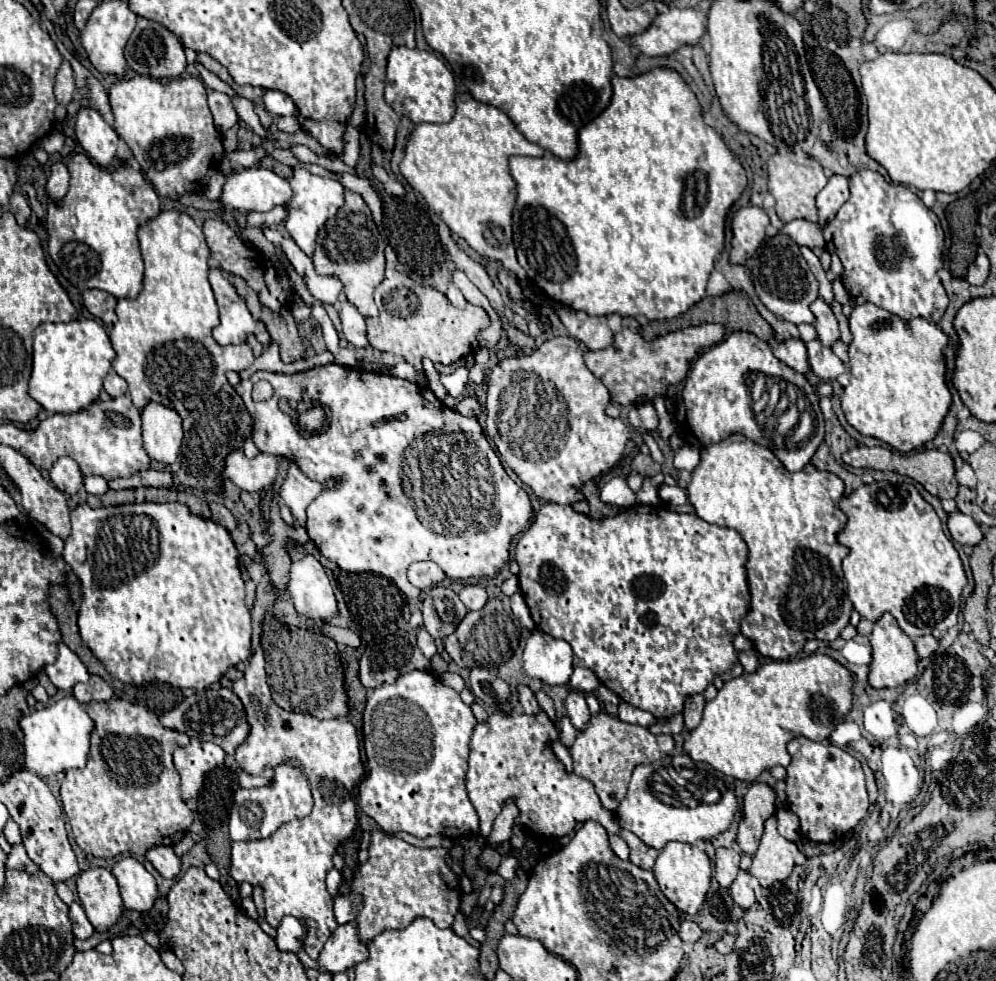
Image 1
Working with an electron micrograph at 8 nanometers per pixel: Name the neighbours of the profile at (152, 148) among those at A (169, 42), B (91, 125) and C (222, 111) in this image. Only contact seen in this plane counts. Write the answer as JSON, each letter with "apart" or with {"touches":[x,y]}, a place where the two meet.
{"A":{"touches":[166,80]},"B":{"touches":[117,134]},"C":{"touches":[211,114]}}

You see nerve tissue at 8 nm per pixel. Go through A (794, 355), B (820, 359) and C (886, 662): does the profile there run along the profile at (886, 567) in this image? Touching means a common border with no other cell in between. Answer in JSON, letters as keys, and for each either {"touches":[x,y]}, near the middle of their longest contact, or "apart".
{"A":"apart","B":"apart","C":{"touches":[896,623]}}

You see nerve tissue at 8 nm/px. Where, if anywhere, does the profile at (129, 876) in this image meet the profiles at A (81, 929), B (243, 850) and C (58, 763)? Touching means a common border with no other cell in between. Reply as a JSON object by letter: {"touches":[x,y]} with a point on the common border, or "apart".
{"A":"apart","B":"apart","C":"apart"}

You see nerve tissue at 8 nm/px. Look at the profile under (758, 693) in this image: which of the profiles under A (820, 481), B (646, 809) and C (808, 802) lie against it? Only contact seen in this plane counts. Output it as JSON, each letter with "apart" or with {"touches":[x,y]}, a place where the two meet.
{"A":{"touches":[780,659]},"B":{"touches":[707,764]},"C":{"touches":[799,737]}}

